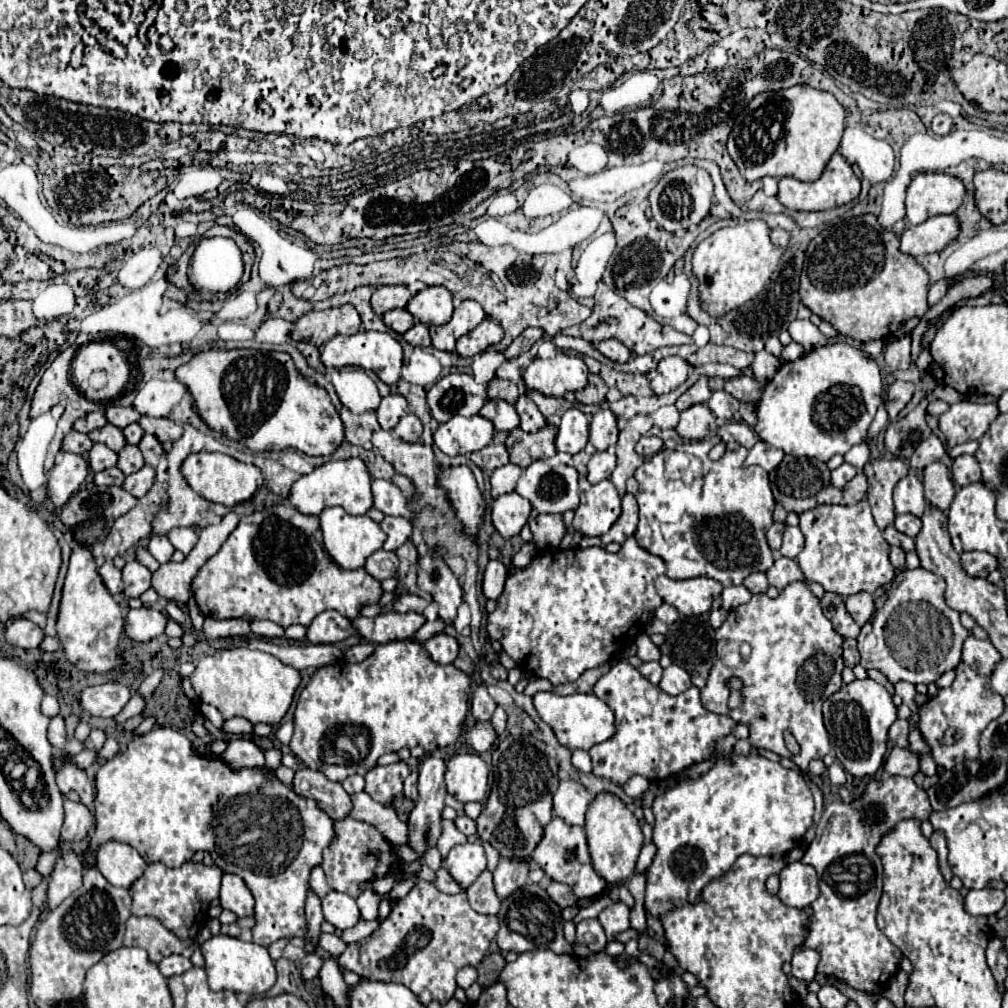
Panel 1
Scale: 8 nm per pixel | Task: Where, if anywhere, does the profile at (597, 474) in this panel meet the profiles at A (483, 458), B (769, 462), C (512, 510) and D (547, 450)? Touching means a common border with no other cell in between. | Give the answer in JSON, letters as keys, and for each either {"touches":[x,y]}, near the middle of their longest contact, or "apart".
{"A":"apart","B":"apart","C":"apart","D":"apart"}

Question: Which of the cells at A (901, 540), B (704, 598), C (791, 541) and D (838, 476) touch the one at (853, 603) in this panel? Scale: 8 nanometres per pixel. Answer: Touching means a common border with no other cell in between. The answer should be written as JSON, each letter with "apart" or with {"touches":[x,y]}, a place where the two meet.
{"A":"apart","B":"apart","C":"apart","D":"apart"}

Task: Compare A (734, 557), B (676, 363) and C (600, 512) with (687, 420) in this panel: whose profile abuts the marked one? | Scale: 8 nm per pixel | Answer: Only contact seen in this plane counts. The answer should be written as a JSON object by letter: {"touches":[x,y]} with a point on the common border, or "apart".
{"A":{"touches":[708,437]},"B":"apart","C":"apart"}

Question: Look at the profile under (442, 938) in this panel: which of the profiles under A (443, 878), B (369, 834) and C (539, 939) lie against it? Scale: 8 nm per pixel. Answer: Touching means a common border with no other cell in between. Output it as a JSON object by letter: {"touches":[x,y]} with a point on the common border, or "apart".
{"A":{"touches":[445,891]},"B":{"touches":[408,892]},"C":{"touches":[499,926]}}

